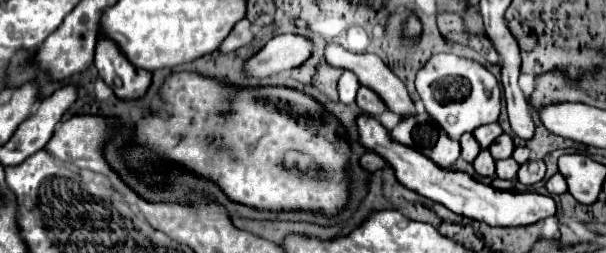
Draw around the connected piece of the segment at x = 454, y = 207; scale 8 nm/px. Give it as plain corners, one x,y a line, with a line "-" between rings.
358,117
358,131
360,131
360,143
366,149
384,157
388,161
388,165
394,167
396,177
404,187
408,187
436,203
442,203
444,207
448,207
450,211
454,211
458,215
464,215
464,217
470,217
476,221
484,221
484,223
496,225
496,227
520,227
520,225
532,225
532,223
552,217
556,213
556,203
552,197
538,195
538,193
498,191
490,185
484,185
484,183
472,179
470,175
466,175
462,171
450,171
450,169
436,167
436,163
428,161
428,157
424,157
422,153
416,153
414,149
408,149
408,147
392,141
388,137
386,127
376,117

